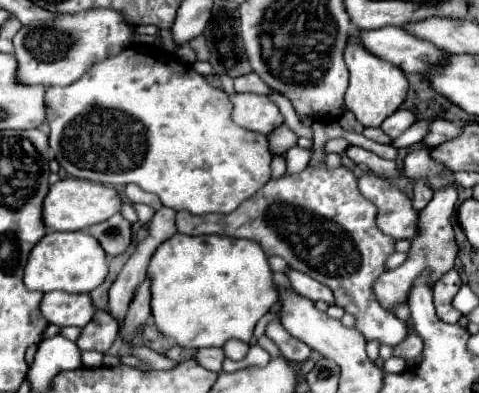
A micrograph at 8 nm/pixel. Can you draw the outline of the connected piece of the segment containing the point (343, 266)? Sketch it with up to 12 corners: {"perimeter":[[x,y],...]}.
{"perimeter":[[346,165],[268,181],[178,233],[258,241],[336,293],[368,341],[410,327],[376,301],[394,237]]}

